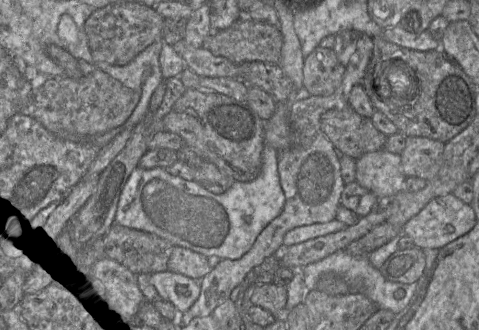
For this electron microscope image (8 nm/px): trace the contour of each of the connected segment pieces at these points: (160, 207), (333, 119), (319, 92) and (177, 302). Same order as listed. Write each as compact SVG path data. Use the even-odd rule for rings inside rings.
M265 145L262 153L262 170L260 175L255 180L250 182L234 182L232 186L223 194L214 194L206 190L196 181L188 181L183 178L173 176L170 173L168 173L164 168L142 169L140 167L137 167L132 171L121 191L115 218L114 218L115 223L118 223L122 226L129 227L132 229L137 229L155 234L160 238L169 241L173 246L181 246L184 248L188 248L207 258L212 256L217 256L220 259L230 259L230 260L240 259L244 254L246 254L252 248L258 235L262 232L262 230L272 220L278 217L284 208L286 198L280 183L280 177L278 173L277 152L278 151L273 147L269 145Z
M351 106L324 112L320 128L335 148L355 160L365 153L384 149L387 140L371 118L361 116Z
M318 46L304 59L303 88L311 96L330 96L341 85L345 71L333 49Z
M166 270L151 274L149 281L156 288L159 297L171 302L180 314L189 310L200 296L202 279L195 280Z

